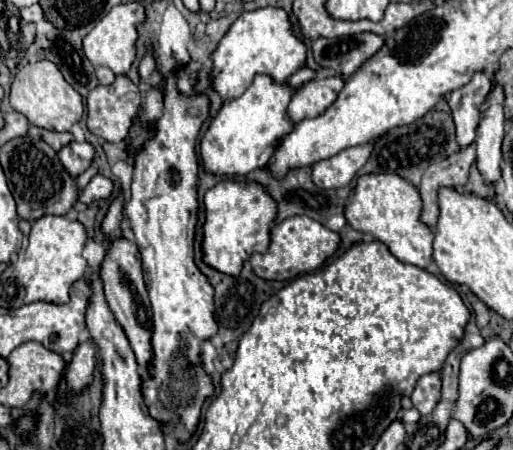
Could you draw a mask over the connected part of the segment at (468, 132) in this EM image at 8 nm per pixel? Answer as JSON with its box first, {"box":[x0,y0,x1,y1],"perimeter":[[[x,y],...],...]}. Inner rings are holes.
{"box":[448,71,488,147],"perimeter":[[[478,71],[464,87],[458,87],[450,93],[448,105],[456,123],[456,139],[460,147],[468,147],[476,141],[476,127],[480,121],[480,105],[488,93],[488,75]]]}

